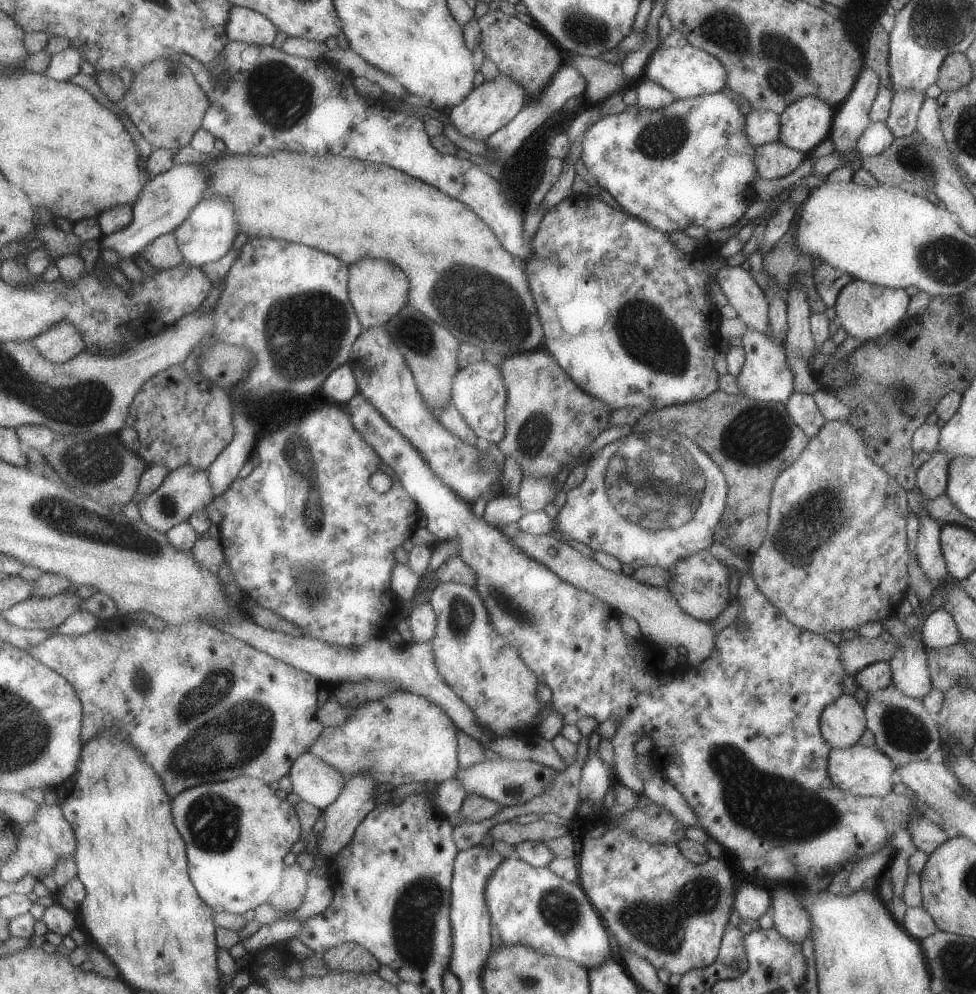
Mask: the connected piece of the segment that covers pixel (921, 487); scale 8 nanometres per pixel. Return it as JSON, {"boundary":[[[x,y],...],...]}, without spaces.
{"boundary":[[[936,450],[932,452],[930,460],[916,471],[916,490],[925,499],[934,499],[946,493],[950,462],[950,456],[946,452],[942,454],[940,450]]]}

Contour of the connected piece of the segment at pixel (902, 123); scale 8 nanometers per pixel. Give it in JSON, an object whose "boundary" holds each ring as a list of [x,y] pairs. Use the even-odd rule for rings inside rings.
{"boundary":[[[914,88],[894,91],[894,99],[885,124],[892,130],[895,138],[908,137],[917,131],[917,121],[926,97]]]}

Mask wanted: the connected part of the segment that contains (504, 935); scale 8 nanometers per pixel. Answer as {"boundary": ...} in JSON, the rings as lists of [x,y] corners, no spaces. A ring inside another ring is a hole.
{"boundary":[[[519,856],[507,859],[492,876],[488,888],[486,888],[486,900],[492,912],[492,928],[499,932],[502,943],[508,946],[526,944],[542,954],[548,956],[560,956],[574,960],[588,970],[604,964],[604,960],[610,954],[616,954],[615,946],[610,946],[610,934],[600,918],[600,914],[594,910],[590,896],[583,886],[577,886],[568,882],[552,868],[536,867]]]}

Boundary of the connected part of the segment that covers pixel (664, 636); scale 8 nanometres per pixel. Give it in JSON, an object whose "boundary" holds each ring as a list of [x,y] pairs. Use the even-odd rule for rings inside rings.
{"boundary":[[[522,530],[512,540],[534,560],[540,560],[548,568],[552,568],[556,574],[560,574],[564,580],[576,584],[578,588],[592,592],[592,596],[598,597],[606,602],[611,608],[614,608],[621,615],[632,617],[641,629],[641,634],[648,636],[660,646],[674,646],[677,648],[683,646],[687,651],[688,663],[694,666],[700,666],[714,650],[716,644],[716,630],[708,622],[695,620],[686,612],[683,612],[674,599],[674,596],[667,588],[650,587],[648,584],[639,582],[632,576],[626,576],[623,572],[615,573],[606,570],[592,557],[582,554],[578,548],[572,544],[564,542],[556,536],[539,536],[536,533],[530,533]]]}

